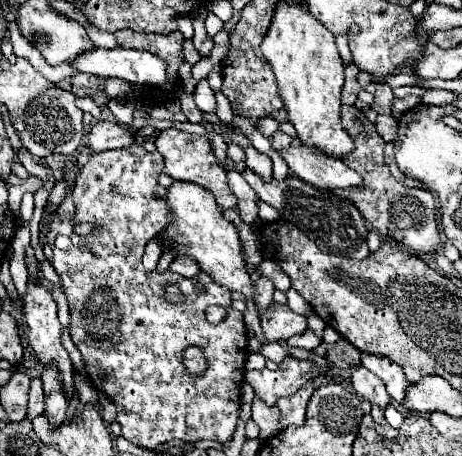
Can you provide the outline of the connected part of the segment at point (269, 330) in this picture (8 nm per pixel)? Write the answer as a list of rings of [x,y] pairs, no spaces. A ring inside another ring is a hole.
[[[273,303],[269,311],[261,315],[261,321],[261,329],[267,341],[279,341],[307,331],[307,319],[299,313],[293,313],[287,305]]]

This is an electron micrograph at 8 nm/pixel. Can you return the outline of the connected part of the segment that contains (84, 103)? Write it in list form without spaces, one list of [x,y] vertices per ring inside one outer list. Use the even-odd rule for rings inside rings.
[[[77,97],[75,99],[75,105],[81,109],[81,111],[87,111],[87,113],[91,113],[93,117],[101,117],[101,109],[99,109],[99,105],[95,105],[95,101],[91,99],[91,97]]]

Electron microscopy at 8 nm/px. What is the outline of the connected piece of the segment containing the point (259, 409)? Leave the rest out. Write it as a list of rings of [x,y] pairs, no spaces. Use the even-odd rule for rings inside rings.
[[[253,399],[253,411],[251,411],[251,419],[259,425],[259,429],[261,429],[261,435],[259,435],[259,439],[269,439],[269,437],[273,437],[279,429],[281,429],[281,425],[279,425],[279,419],[281,419],[281,413],[279,413],[279,409],[277,407],[267,407],[261,399]]]

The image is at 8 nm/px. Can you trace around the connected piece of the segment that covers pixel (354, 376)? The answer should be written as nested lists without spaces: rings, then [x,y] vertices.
[[[363,365],[351,367],[351,383],[363,399],[379,405],[381,409],[385,409],[385,405],[391,401],[383,381],[377,375],[373,375],[369,369],[365,369]]]

